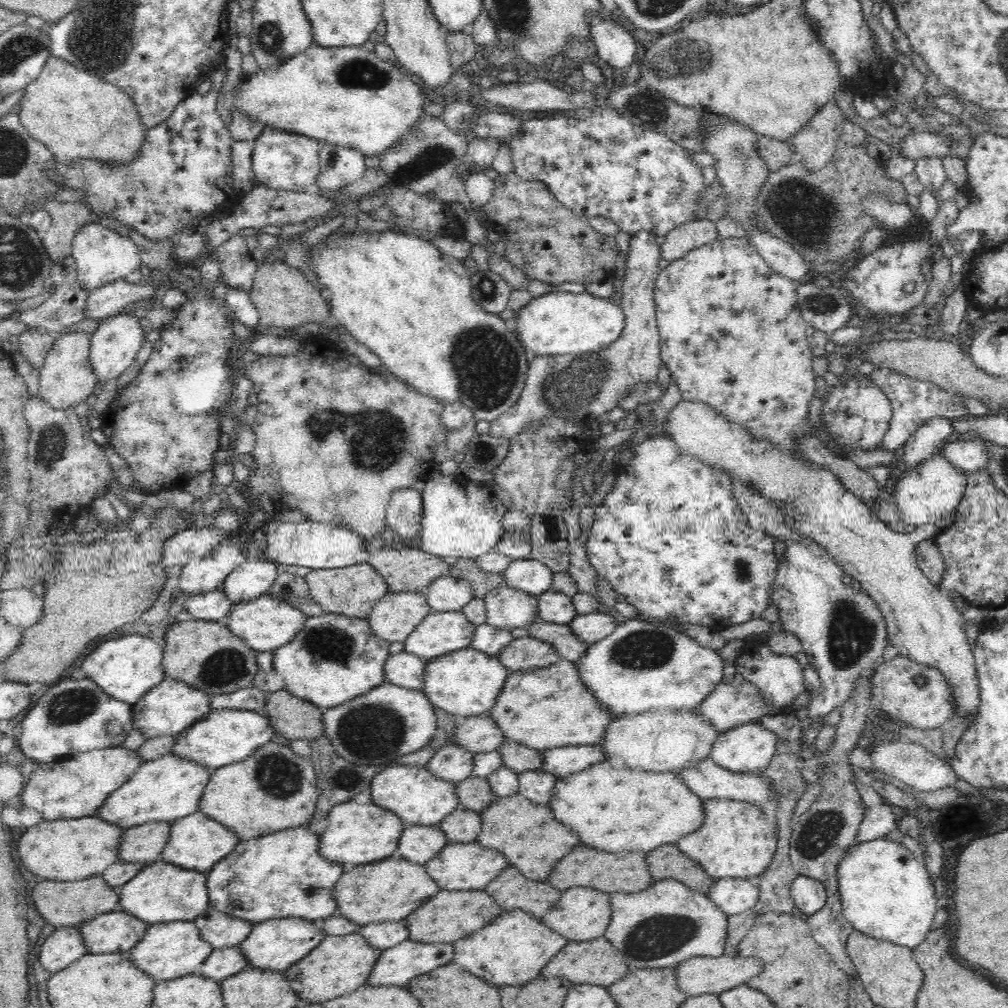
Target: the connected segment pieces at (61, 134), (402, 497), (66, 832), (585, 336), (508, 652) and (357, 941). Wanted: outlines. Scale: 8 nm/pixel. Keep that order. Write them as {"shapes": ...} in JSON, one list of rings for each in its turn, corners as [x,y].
{"shapes":[[[[50,54],[42,64],[42,70],[24,86],[24,95],[18,103],[19,122],[30,136],[46,146],[46,149],[59,162],[70,162],[74,158],[120,158],[128,159],[138,150],[145,130],[139,122],[130,97],[122,93],[118,87],[74,66],[68,59]]],[[[412,487],[394,492],[386,506],[385,527],[402,539],[402,544],[416,544],[424,532],[424,501]]],[[[80,817],[58,818],[58,820],[44,820],[38,826],[28,828],[28,832],[22,836],[18,844],[18,854],[24,866],[28,866],[34,874],[57,881],[75,881],[102,874],[110,865],[121,858],[121,844],[125,840],[125,832],[128,827],[119,823],[108,822],[105,818]]],[[[547,292],[535,297],[532,303],[517,313],[516,331],[523,345],[530,351],[544,355],[572,355],[597,353],[608,349],[623,335],[626,315],[623,307],[609,298],[586,292]]],[[[526,636],[516,639],[512,645],[502,650],[498,657],[510,672],[528,670],[532,666],[548,666],[558,662],[561,654],[553,643],[545,639]]],[[[361,933],[346,936],[330,936],[322,946],[314,948],[302,962],[287,969],[286,976],[294,991],[309,1004],[322,1004],[351,994],[357,988],[368,984],[370,975],[382,956],[382,949],[370,945]]]]}

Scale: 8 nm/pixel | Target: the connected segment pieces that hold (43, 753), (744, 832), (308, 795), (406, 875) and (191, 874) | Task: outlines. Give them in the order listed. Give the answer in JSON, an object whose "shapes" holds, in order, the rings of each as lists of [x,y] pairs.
{"shapes":[[[[80,674],[74,680],[59,680],[49,686],[43,695],[28,710],[18,730],[17,744],[32,759],[41,763],[54,763],[82,751],[101,749],[102,747],[118,747],[133,730],[134,707],[129,702],[112,698],[94,679]]],[[[730,799],[704,800],[705,824],[694,834],[678,842],[680,850],[702,863],[706,872],[719,879],[757,879],[769,868],[776,854],[779,836],[777,829],[768,824],[762,809],[742,801]]],[[[274,742],[262,745],[252,756],[214,769],[199,810],[234,831],[242,841],[308,824],[319,797],[314,762],[294,753],[290,746]]],[[[388,857],[346,871],[334,888],[340,912],[346,918],[364,925],[386,920],[405,919],[440,892],[440,885],[430,876],[425,864],[406,858]]],[[[164,861],[146,865],[122,887],[119,908],[150,925],[182,919],[193,921],[210,906],[207,872],[188,870]]]]}

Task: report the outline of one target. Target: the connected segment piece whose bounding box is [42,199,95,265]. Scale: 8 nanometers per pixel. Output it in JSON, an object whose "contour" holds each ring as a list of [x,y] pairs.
{"contour":[[[54,199],[44,200],[42,208],[49,211],[53,220],[50,230],[42,234],[43,245],[54,265],[60,264],[64,259],[72,257],[76,233],[95,219],[90,209],[80,201],[67,203]]]}

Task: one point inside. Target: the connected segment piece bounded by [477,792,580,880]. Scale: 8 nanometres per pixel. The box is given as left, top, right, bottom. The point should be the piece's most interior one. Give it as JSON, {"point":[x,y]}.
{"point":[528,833]}

